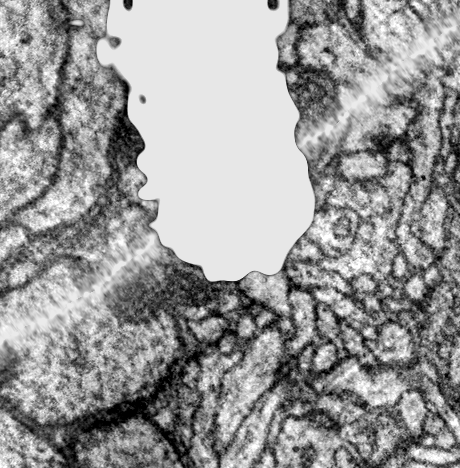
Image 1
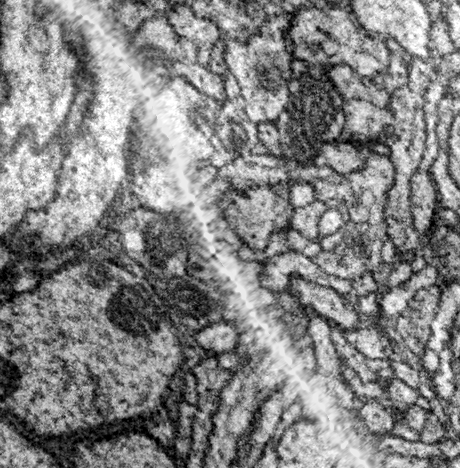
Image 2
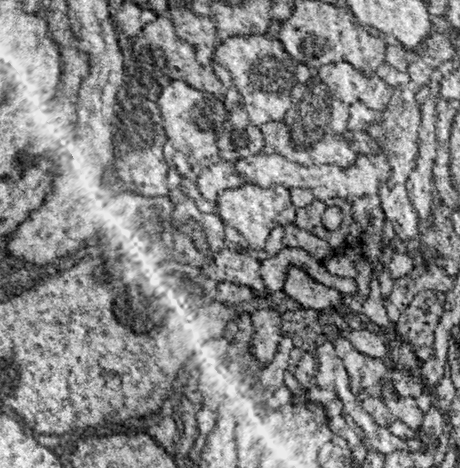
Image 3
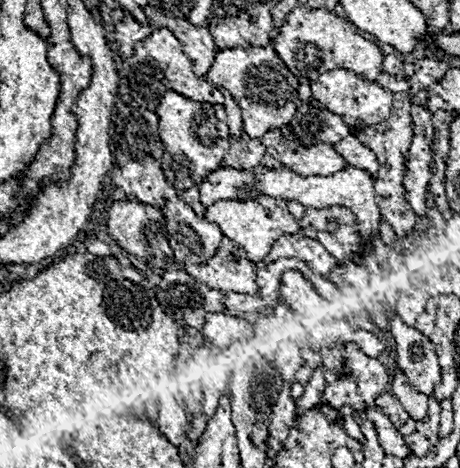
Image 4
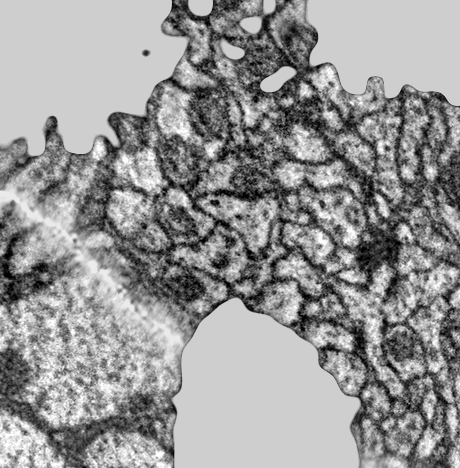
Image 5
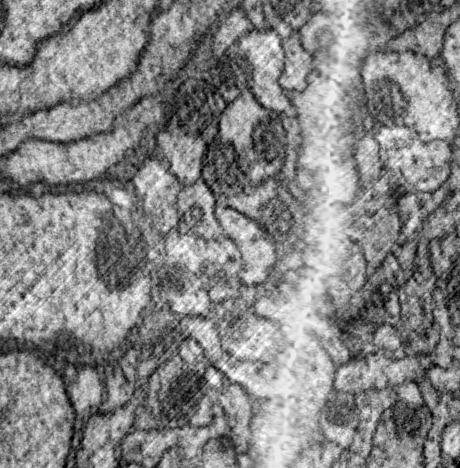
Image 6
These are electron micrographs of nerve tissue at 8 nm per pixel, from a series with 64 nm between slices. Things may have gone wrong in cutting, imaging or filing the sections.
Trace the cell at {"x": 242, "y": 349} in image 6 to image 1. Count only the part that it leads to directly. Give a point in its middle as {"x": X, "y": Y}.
{"x": 241, "y": 388}

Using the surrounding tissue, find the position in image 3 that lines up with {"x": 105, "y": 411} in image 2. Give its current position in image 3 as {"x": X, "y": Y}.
{"x": 105, "y": 411}

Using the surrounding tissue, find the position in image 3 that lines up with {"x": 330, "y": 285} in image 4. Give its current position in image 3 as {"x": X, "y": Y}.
{"x": 329, "y": 270}

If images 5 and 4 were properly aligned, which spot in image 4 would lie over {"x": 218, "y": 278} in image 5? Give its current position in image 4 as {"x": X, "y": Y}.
{"x": 220, "y": 288}

